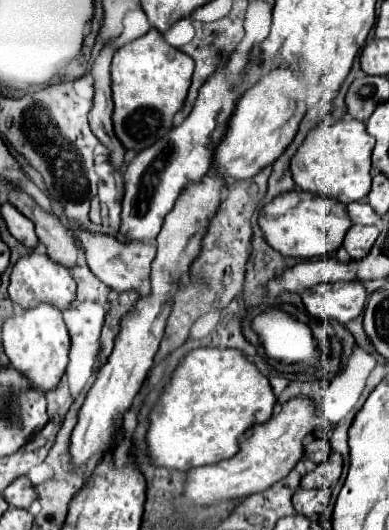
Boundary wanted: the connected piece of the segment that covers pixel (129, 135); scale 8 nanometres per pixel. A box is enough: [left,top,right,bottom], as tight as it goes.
[111,28,193,152]

